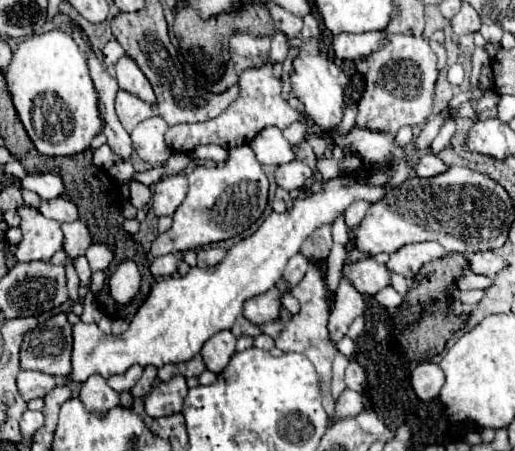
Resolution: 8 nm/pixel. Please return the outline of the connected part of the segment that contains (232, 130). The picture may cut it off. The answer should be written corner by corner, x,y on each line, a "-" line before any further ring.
267,63
259,69
245,71
245,75
241,75
241,79
239,79
239,87
241,87
239,99
227,111
223,111
219,117
203,121
203,123
181,123
181,125
169,127
169,131
165,135
167,145
173,151
185,151
185,153
189,153
193,147
197,147
201,143
205,143
205,145
213,143
213,145
231,149
231,147
249,143
261,129
265,129
269,125
287,129
293,121
301,119
301,113
295,111
293,107
289,107
287,101
281,97
281,81
273,77
271,63

